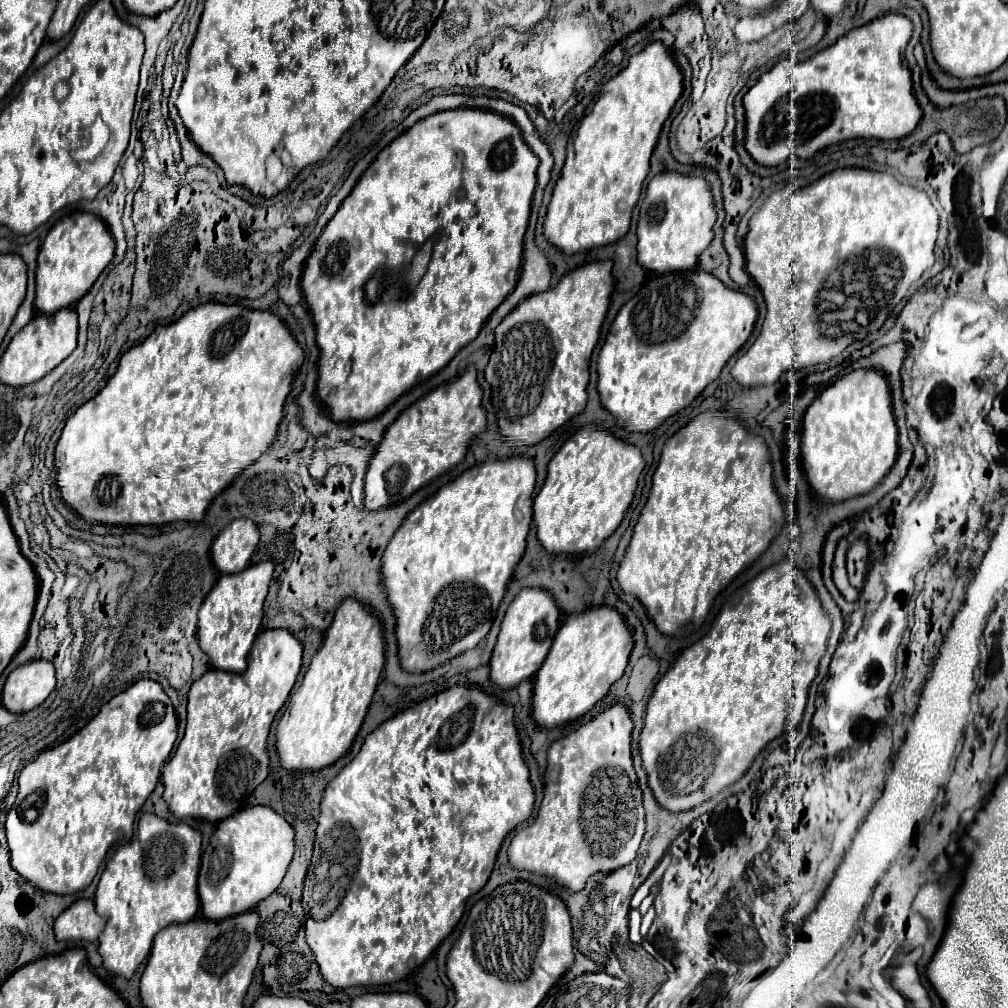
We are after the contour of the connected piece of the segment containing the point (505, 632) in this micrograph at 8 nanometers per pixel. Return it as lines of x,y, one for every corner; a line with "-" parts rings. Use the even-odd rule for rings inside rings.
524,588
512,600
502,620
498,642
490,660
490,680
500,688
514,688
522,680
530,680
542,666
552,640
560,628
560,610
552,600
552,594
540,588

